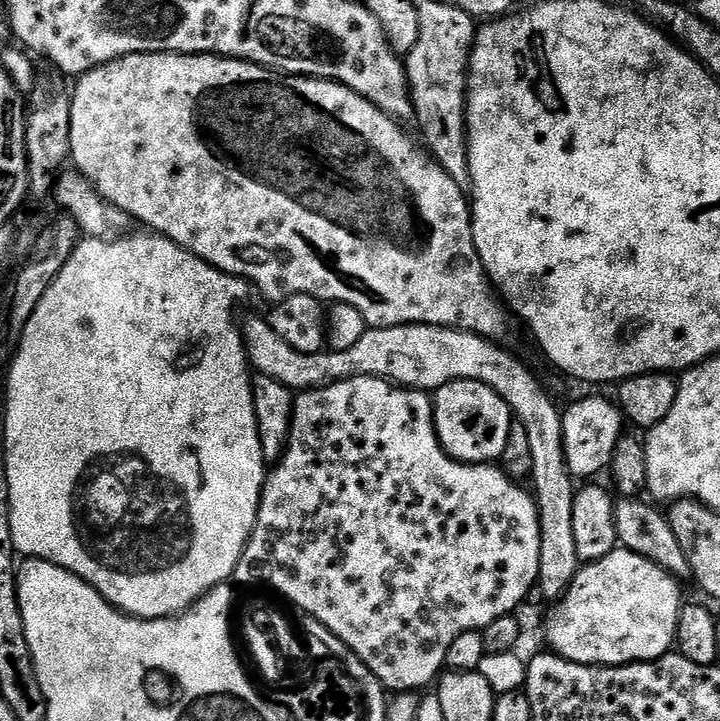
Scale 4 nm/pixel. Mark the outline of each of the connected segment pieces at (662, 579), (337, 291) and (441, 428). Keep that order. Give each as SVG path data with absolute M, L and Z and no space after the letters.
M618 546L606 554L606 558L589 560L581 566L563 596L555 601L553 608L556 609L549 611L546 616L547 647L563 660L597 666L640 664L644 660L667 656L673 651L676 642L676 627L682 603L679 587L681 585L676 577L669 572L645 556Z
M139 52L133 56L123 56L117 60L111 60L109 64L92 68L85 76L79 77L75 84L76 89L71 89L70 92L72 97L72 109L70 110L70 150L72 154L70 160L75 171L88 179L105 200L109 200L114 206L122 209L135 223L137 220L138 223L145 224L148 227L145 229L151 230L155 235L173 240L186 251L192 252L208 264L214 265L219 272L247 280L255 291L257 288L268 299L268 302L281 304L287 296L310 294L321 302L339 302L354 306L362 314L365 325L374 328L397 328L403 324L431 324L433 328L455 328L461 332L473 332L476 336L485 337L493 342L504 342L504 339L511 334L512 328L508 325L509 309L505 307L501 297L494 291L494 285L488 279L488 271L482 266L482 258L474 246L469 197L465 194L462 186L454 182L454 178L450 178L450 174L446 174L446 170L442 170L442 166L433 156L425 151L419 143L416 145L400 129L403 127L393 117L378 111L370 101L362 98L362 94L333 80L320 80L317 76L290 76L274 72L270 68L263 68L261 64L250 64L247 60L233 60L222 56L184 56L181 52Z
M455 380L435 389L432 401L436 433L449 456L464 464L491 464L506 450L513 422L508 403L490 386L473 380Z

